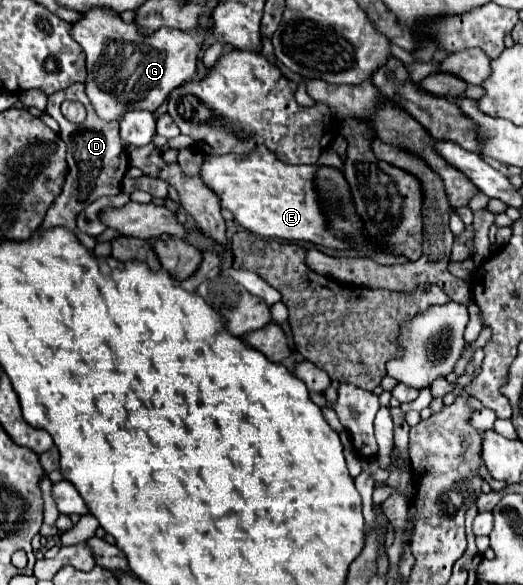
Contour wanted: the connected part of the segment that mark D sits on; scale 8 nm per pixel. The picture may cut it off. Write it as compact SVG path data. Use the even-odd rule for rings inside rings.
M82 84L76 86L68 86L68 90L56 92L52 96L48 96L48 108L46 114L50 114L58 124L60 124L60 138L64 138L64 142L68 144L68 174L66 174L66 182L62 188L62 194L56 198L56 202L48 208L46 218L42 222L40 228L52 228L58 224L66 224L68 228L72 228L74 232L78 232L76 228L76 216L94 200L102 198L102 196L116 196L122 192L122 178L128 170L128 152L124 150L120 136L118 136L118 122L106 122L100 120L84 92ZM64 100L78 100L86 106L86 122L84 124L72 124L68 122L62 112L60 112L60 104Z

